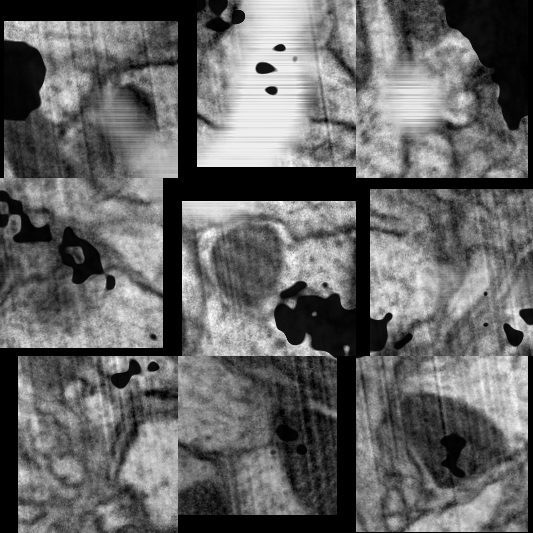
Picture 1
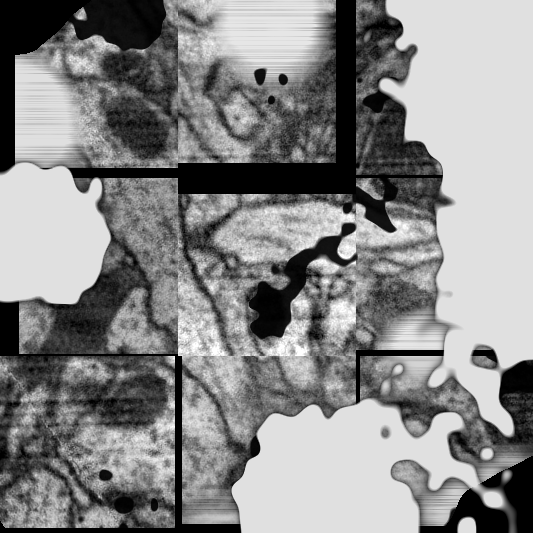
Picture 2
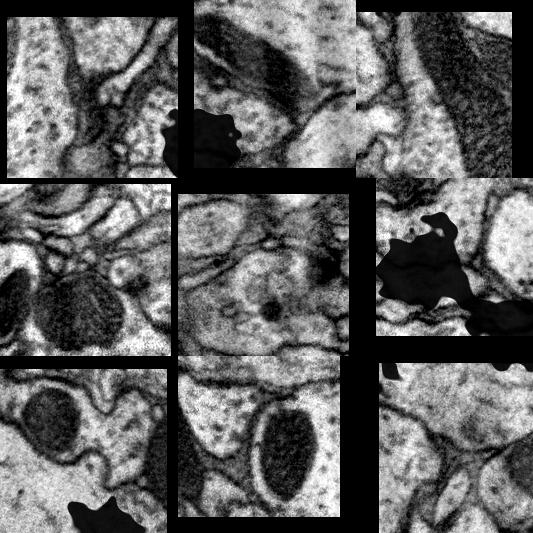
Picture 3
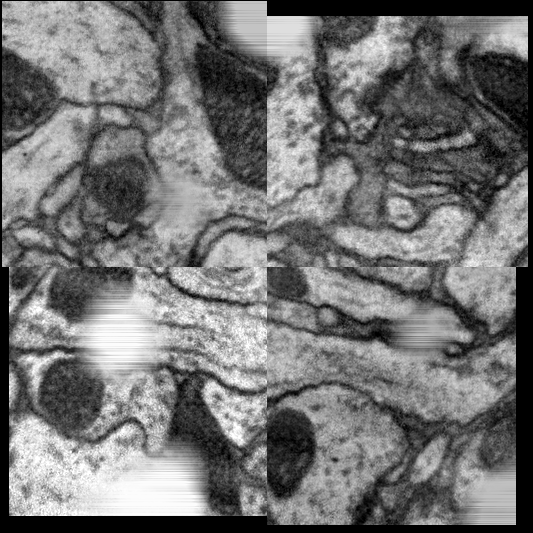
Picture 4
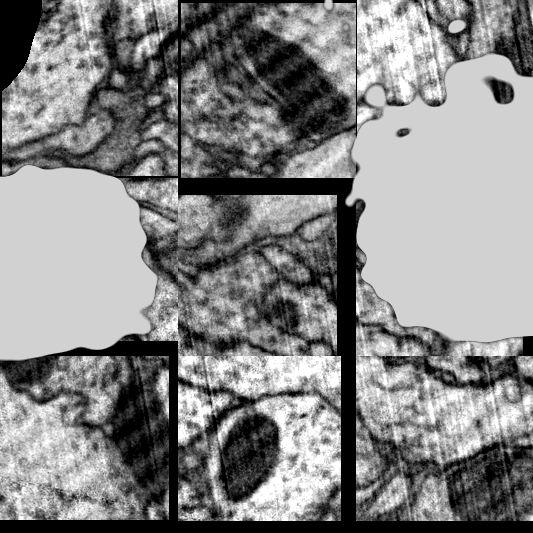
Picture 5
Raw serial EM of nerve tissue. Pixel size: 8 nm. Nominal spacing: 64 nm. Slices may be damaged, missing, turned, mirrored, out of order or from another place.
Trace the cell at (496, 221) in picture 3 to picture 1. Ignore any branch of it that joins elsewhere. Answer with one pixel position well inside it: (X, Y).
(166, 467)

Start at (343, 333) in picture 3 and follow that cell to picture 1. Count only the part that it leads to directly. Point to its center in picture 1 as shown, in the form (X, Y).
(345, 148)

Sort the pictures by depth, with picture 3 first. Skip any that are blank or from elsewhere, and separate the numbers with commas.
3, 5, 4, 2, 1

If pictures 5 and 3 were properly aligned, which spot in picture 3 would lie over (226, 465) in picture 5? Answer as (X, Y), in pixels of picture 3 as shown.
(268, 462)

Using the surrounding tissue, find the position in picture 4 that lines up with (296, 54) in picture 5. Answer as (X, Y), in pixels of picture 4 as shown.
(510, 67)

